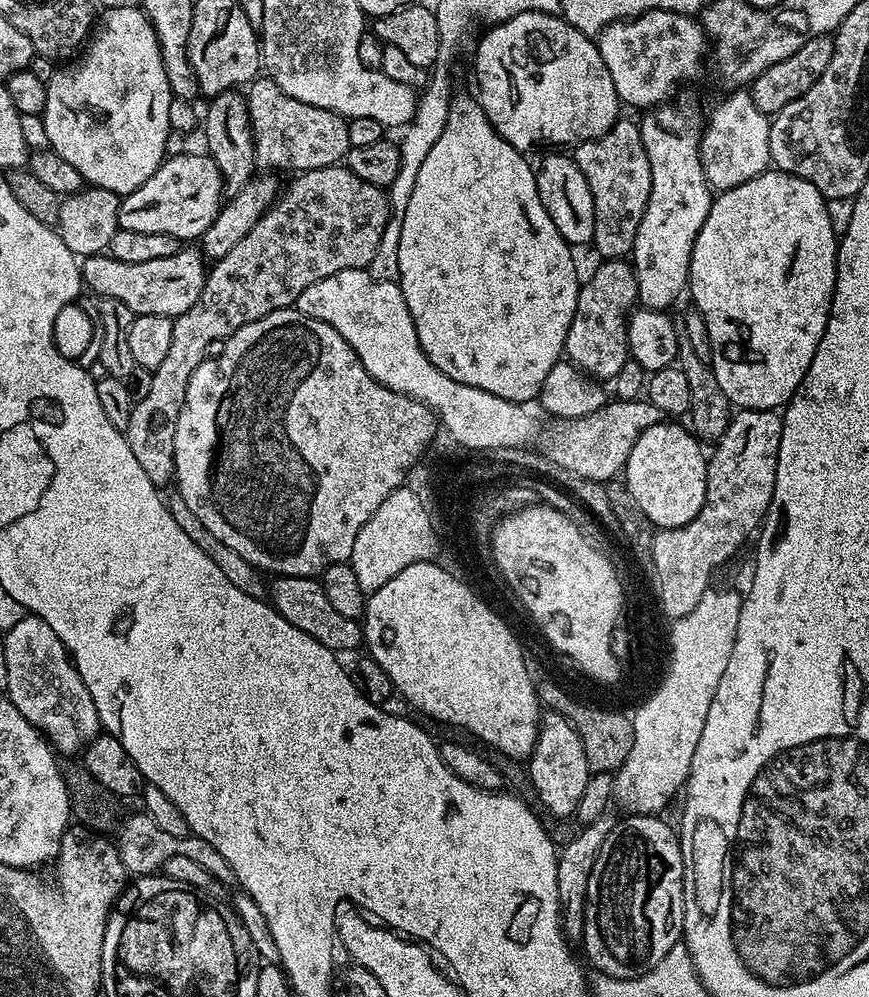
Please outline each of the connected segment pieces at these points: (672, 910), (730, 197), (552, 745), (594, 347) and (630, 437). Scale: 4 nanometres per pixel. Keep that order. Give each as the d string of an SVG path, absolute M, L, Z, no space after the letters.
M653 814L650 816L629 815L628 820L621 819L616 827L606 838L606 842L602 842L598 858L592 867L590 874L590 886L588 887L588 897L586 898L586 906L584 907L584 939L582 947L588 955L587 963L593 964L593 969L596 972L604 972L607 976L613 976L619 980L629 980L635 976L646 974L654 966L658 966L658 962L662 962L662 958L666 958L666 954L670 954L670 950L675 944L681 943L684 935L684 870L686 867L686 852L682 847L681 837L676 836L676 832L664 820L659 820L659 815Z
M769 170L760 176L750 178L750 182L742 182L742 186L723 189L713 199L710 214L706 214L706 222L702 222L702 230L692 243L692 257L688 267L687 291L692 291L691 303L702 314L706 322L706 330L710 334L714 378L718 378L718 386L722 386L722 394L737 409L753 408L754 410L780 410L787 405L798 390L802 378L810 370L810 362L814 362L814 354L818 350L818 342L822 342L822 334L826 330L826 322L832 305L832 295L836 285L836 249L838 234L832 228L832 213L829 201L810 182L798 178L789 172Z
M545 711L540 717L540 732L536 736L536 745L532 748L532 755L527 764L532 788L536 791L541 806L552 816L575 817L590 771L582 740L571 721L556 712Z
M608 258L596 268L596 273L580 286L578 306L566 334L564 356L577 368L601 381L611 381L630 358L628 322L630 313L637 307L638 276L633 265L624 258Z
M647 398L639 400L618 400L609 399L607 404L603 404L594 414L586 414L577 420L560 420L548 432L548 450L546 456L560 467L572 472L573 476L580 476L597 482L607 482L621 475L630 458L630 450L634 450L634 442L638 442L646 429L655 424L661 423L665 419L664 412L658 410Z

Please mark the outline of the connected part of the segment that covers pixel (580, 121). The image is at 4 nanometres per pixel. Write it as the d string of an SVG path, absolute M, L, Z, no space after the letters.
M527 12L518 14L514 18L504 21L503 24L494 24L487 29L489 32L476 44L476 84L480 87L478 99L488 121L496 128L496 133L510 146L521 150L528 150L531 144L569 144L575 145L581 140L593 140L606 134L616 125L622 116L622 105L614 88L614 78L610 78L610 70L606 70L606 62L602 62L602 54L597 41L587 36L582 30L570 26L563 16L551 12Z

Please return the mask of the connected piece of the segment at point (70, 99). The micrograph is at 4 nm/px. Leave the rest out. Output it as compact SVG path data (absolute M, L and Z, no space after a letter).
M125 2L121 8L103 9L99 13L98 23L95 25L90 39L83 45L82 51L71 62L57 67L47 85L46 106L42 113L44 136L48 139L47 147L56 152L58 158L66 158L66 162L70 162L70 166L74 166L74 170L78 170L78 174L82 174L82 178L91 187L114 191L123 198L128 193L138 190L138 186L142 186L142 182L146 182L146 178L150 178L160 169L166 159L166 153L169 151L169 149L167 150L168 136L172 132L169 111L173 94L170 90L170 82L166 78L166 66L162 62L162 50L156 37L156 31L148 21L148 15L145 14L143 7L131 8L131 3Z

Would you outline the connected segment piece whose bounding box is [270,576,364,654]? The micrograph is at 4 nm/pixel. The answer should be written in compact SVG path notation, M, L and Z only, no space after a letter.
M278 576L271 581L270 603L290 626L298 626L302 634L310 634L322 646L326 646L330 651L337 654L345 654L351 648L361 647L364 639L363 627L357 621L345 618L330 606L330 598L326 598L323 583L319 579L311 576Z

